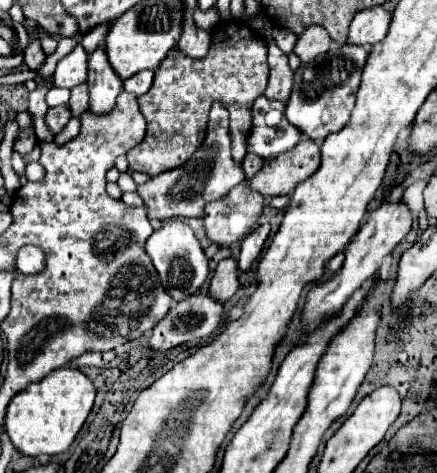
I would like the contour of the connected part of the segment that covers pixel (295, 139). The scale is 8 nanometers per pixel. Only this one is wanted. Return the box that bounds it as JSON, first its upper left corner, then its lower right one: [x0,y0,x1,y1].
[247,97,301,159]

